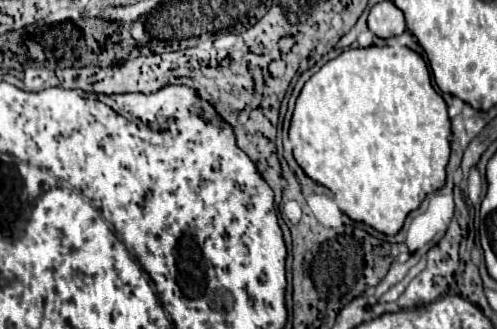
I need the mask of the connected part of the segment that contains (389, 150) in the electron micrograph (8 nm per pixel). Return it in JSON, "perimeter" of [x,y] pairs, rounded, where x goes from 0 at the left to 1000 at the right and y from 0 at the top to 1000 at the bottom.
{"perimeter":[[[793,134],[793,140],[744,140],[744,146],[704,146],[696,158],[688,158],[684,170],[676,170],[672,182],[656,188],[608,267],[600,304],[596,304],[596,328],[592,328],[592,353],[588,353],[588,377],[584,377],[584,432],[592,444],[592,480],[600,492],[600,505],[616,523],[620,541],[628,541],[636,559],[656,565],[668,590],[676,620],[684,626],[684,638],[728,681],[748,687],[753,699],[769,705],[769,711],[797,711],[817,657],[837,638],[845,626],[845,614],[885,578],[893,565],[897,547],[897,498],[901,498],[901,474],[905,474],[905,359],[897,340],[897,310],[893,298],[869,267],[869,243],[865,243],[865,219],[857,188],[849,182],[845,164],[837,164],[833,152]]]}

